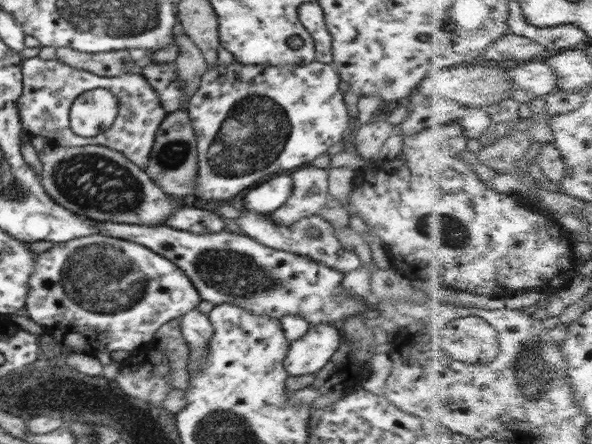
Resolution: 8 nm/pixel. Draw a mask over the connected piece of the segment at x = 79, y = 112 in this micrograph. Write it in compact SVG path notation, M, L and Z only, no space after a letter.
M96 87L79 94L70 107L70 128L83 138L101 137L103 132L116 123L118 99L108 89Z

